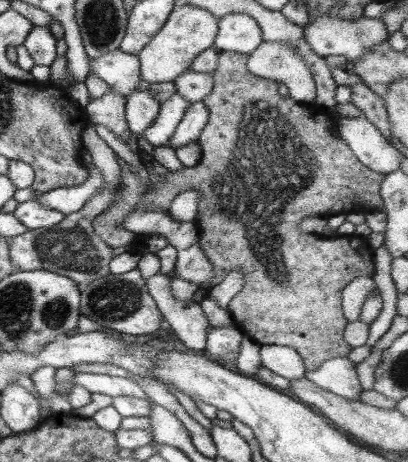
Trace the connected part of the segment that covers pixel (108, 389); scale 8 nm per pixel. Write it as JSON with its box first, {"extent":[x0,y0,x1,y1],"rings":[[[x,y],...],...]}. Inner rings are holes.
{"extent":[70,372,150,401],"rings":[[[78,372],[74,374],[74,379],[72,379],[72,383],[70,383],[70,388],[74,388],[74,386],[82,386],[82,388],[86,388],[90,394],[104,394],[112,397],[112,399],[116,398],[116,396],[125,395],[150,401],[150,398],[142,392],[142,388],[140,388],[136,382],[128,380],[128,378]]]}

